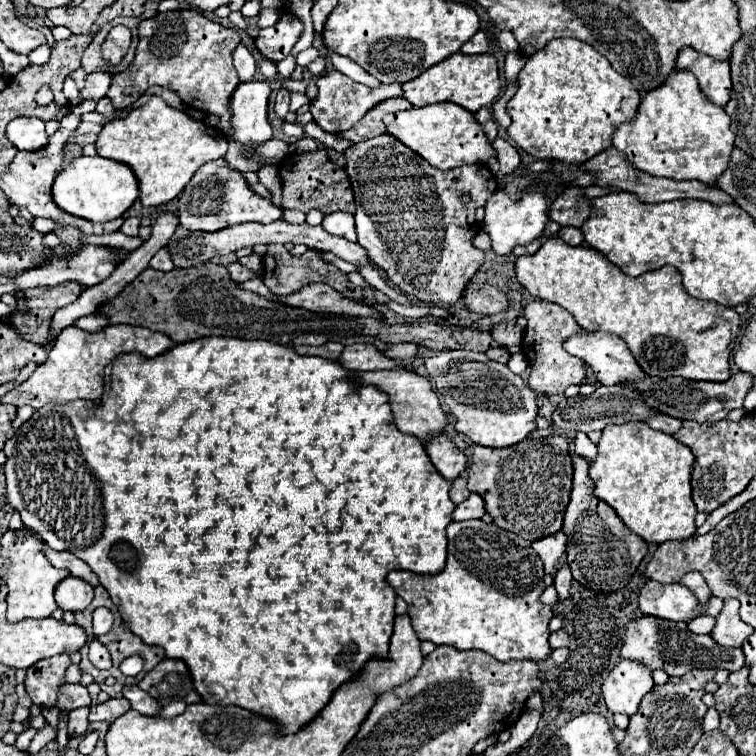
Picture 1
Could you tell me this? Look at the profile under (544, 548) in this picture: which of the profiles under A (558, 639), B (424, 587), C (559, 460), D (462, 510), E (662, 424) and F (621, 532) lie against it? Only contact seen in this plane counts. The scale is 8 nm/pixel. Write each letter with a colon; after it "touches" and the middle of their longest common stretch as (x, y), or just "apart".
A: apart
B: touches (538, 557)
C: touches (547, 535)
D: apart
E: apart
F: touches (566, 537)

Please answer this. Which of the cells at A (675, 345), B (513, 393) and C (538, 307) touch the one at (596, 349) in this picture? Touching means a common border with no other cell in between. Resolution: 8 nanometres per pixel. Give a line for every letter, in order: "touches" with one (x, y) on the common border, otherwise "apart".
A: touches (624, 343)
B: apart
C: touches (570, 353)

